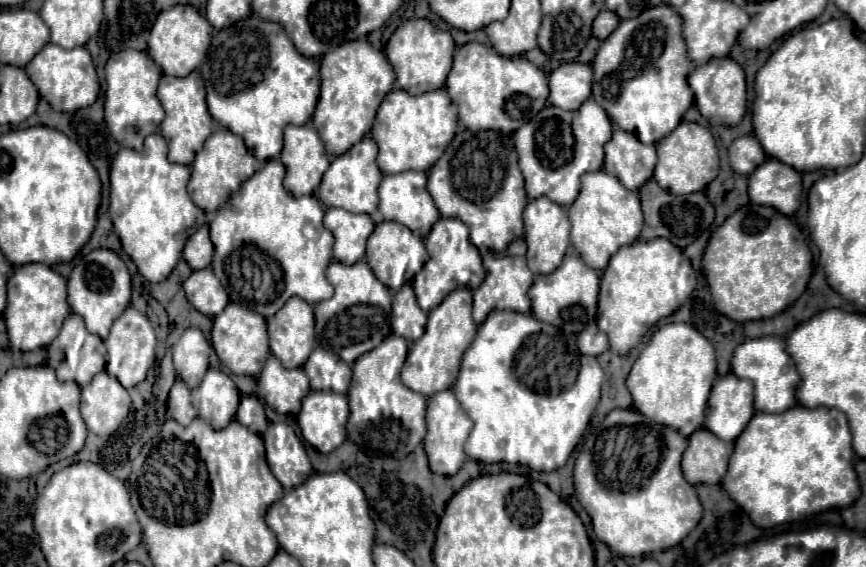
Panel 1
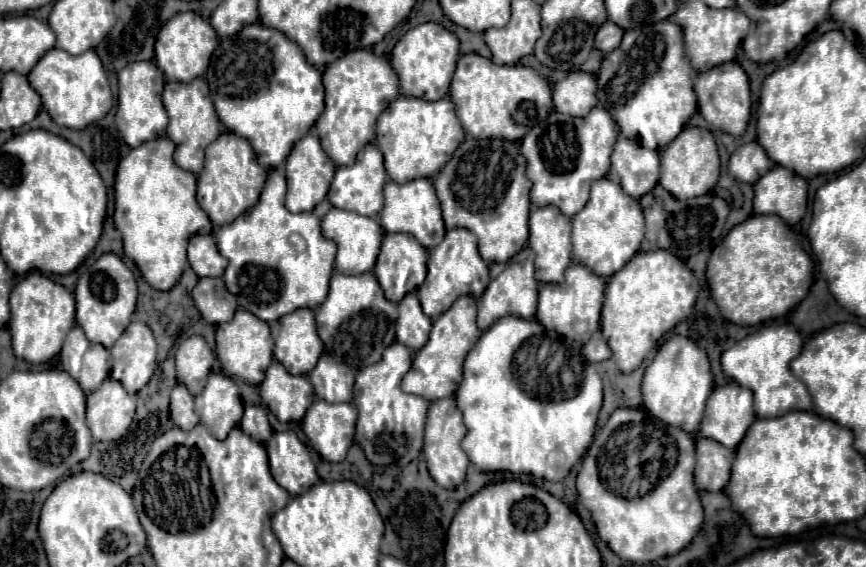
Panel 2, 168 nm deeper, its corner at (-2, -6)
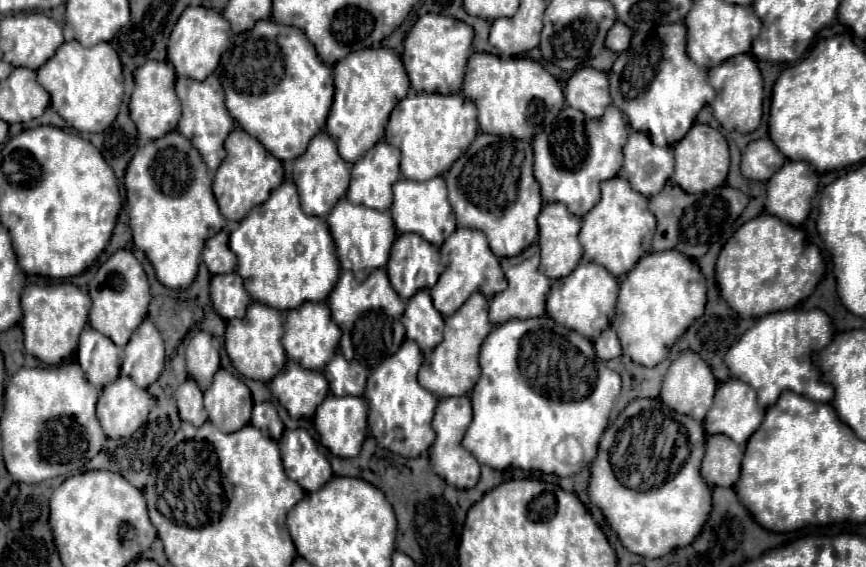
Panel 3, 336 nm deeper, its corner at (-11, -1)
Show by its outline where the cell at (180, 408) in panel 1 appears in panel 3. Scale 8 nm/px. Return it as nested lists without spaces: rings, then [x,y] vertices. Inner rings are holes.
[[[187,379],[175,393],[177,407],[179,407],[179,417],[183,421],[193,423],[195,427],[203,425],[207,421],[207,411],[203,407],[203,393],[195,385],[195,381]]]

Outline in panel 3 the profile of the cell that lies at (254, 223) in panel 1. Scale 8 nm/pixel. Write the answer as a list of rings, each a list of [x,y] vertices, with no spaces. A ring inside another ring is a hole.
[[[291,179],[283,181],[263,205],[239,221],[229,235],[229,249],[237,255],[237,273],[243,277],[247,293],[277,311],[295,309],[305,301],[327,301],[341,271],[329,225],[325,219],[301,211]]]

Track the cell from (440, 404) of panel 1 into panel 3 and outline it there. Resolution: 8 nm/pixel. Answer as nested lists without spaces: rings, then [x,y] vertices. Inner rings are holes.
[[[467,395],[441,399],[439,405],[437,405],[437,411],[435,411],[435,417],[433,417],[433,429],[437,433],[435,443],[429,449],[433,469],[449,485],[459,487],[459,489],[475,487],[475,483],[479,481],[479,463],[475,461],[475,457],[467,449],[461,447],[461,439],[463,439],[463,433],[465,433],[467,425],[471,423],[471,417],[473,417],[473,413],[471,413],[471,401],[469,401]]]

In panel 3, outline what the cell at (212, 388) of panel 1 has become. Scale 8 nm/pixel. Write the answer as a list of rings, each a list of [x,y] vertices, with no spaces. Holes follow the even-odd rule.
[[[219,369],[211,387],[205,391],[205,409],[215,427],[223,433],[233,433],[251,419],[251,391],[239,377]]]

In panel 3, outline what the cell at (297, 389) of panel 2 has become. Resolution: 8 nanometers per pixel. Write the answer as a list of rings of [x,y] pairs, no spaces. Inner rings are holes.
[[[287,361],[283,371],[269,383],[273,397],[289,411],[291,417],[313,417],[315,409],[327,397],[327,379],[319,371],[303,369],[295,361]]]

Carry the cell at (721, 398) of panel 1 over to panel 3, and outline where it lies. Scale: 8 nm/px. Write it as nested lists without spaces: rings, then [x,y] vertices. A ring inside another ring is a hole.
[[[729,379],[729,381],[721,383],[715,393],[711,413],[707,413],[707,417],[705,417],[705,431],[707,431],[707,435],[715,435],[715,433],[727,435],[735,443],[745,445],[747,439],[751,437],[751,433],[755,433],[755,429],[761,425],[763,413],[765,413],[765,409],[761,409],[757,405],[755,389],[751,389],[751,385],[747,385],[739,379]]]

